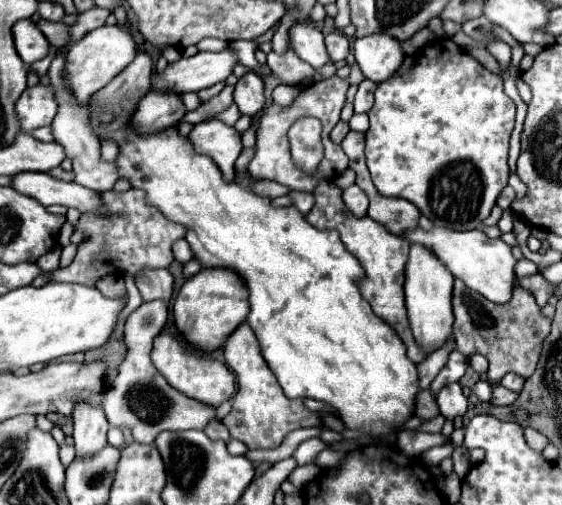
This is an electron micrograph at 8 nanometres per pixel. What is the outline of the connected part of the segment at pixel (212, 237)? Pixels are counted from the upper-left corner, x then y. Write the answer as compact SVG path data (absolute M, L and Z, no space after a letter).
M129 115L125 125L101 133L101 139L111 139L119 145L115 159L119 177L127 179L131 187L145 191L147 203L159 209L169 221L187 227L185 241L189 241L201 267L231 269L243 279L251 305L247 323L255 331L263 359L287 397L325 401L339 411L341 421L349 429L369 435L397 431L413 415L413 403L419 391L415 363L405 355L405 345L397 333L361 297L359 281L365 277L365 271L357 257L343 247L337 231L319 231L293 205L275 207L269 197L235 181L225 181L215 161L195 153L189 137L183 137L177 127L139 135L131 131Z

